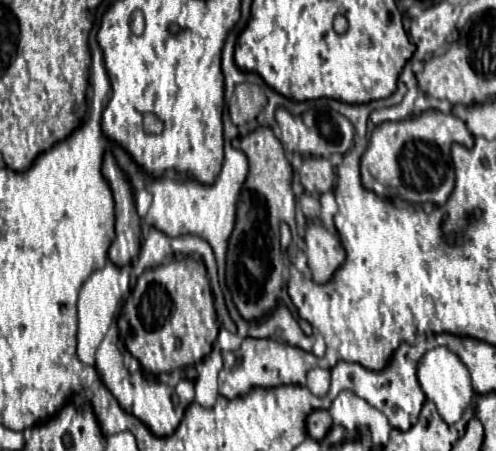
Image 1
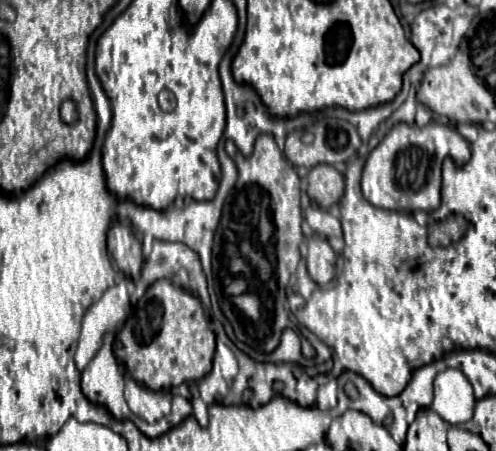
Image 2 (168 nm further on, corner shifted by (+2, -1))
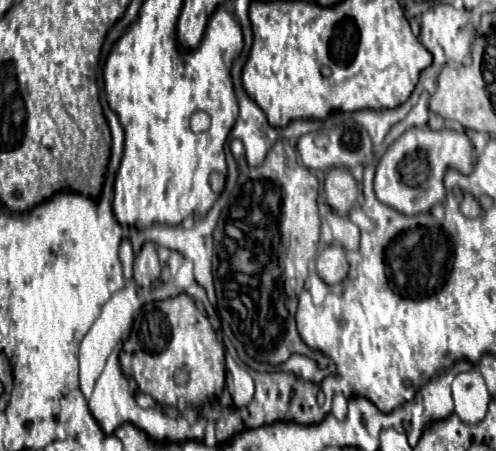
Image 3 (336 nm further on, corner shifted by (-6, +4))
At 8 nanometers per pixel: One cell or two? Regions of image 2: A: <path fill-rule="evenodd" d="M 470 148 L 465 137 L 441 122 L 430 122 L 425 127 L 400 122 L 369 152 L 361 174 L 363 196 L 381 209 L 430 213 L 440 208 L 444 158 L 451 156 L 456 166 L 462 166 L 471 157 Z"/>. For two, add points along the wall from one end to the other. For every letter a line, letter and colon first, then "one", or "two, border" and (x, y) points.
A: one

